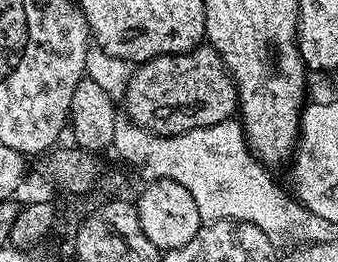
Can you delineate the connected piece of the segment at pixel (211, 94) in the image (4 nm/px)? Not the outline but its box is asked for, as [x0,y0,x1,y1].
[126,44,238,136]

